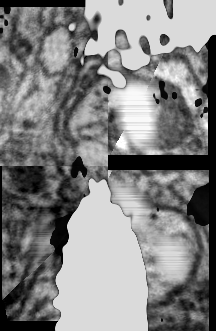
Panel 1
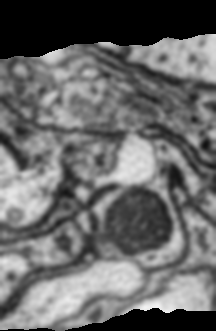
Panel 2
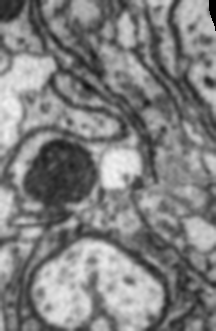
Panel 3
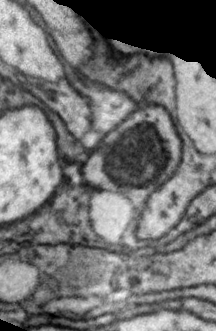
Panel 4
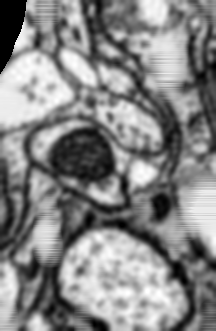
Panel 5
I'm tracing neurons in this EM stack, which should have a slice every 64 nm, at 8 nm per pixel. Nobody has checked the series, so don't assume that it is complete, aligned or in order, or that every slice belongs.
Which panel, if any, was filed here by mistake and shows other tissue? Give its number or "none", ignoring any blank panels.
none

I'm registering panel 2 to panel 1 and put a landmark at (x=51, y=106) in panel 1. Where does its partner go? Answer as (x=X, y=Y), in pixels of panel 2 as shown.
(x=191, y=137)

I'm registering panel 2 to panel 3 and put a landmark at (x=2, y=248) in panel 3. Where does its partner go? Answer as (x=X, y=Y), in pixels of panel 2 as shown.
(x=68, y=252)

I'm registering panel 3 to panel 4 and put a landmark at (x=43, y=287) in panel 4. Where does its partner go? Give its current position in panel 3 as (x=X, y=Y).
(x=191, y=206)

